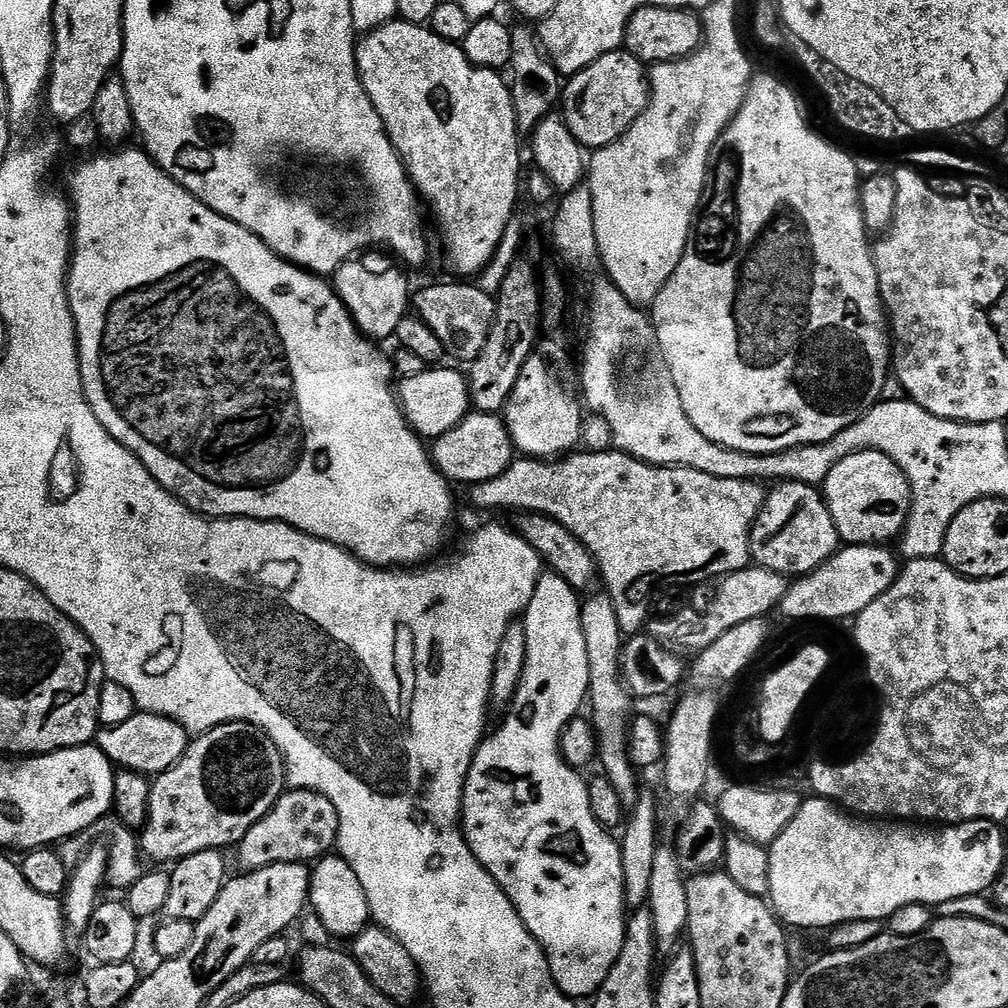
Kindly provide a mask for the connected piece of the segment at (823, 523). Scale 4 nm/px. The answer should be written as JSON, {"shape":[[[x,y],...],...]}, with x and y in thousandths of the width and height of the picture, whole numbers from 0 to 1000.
{"shape":[[[780,476],[769,481],[761,489],[754,509],[746,519],[742,546],[745,555],[753,563],[771,567],[779,573],[802,571],[809,563],[815,563],[834,543],[835,537],[827,522],[827,514],[821,505],[813,483]]]}

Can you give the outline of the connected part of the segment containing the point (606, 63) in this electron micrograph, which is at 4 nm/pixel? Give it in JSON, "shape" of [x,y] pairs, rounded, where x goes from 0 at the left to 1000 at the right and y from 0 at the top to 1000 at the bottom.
{"shape":[[[612,50],[597,54],[585,65],[572,71],[559,84],[558,94],[554,104],[562,125],[565,125],[565,133],[573,137],[580,149],[592,149],[605,145],[611,138],[617,137],[621,129],[634,117],[644,103],[644,68],[631,57],[621,50]]]}

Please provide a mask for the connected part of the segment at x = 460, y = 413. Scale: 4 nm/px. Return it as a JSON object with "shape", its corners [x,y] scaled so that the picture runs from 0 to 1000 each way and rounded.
{"shape":[[[425,363],[415,375],[403,375],[395,381],[395,396],[401,414],[405,416],[406,425],[413,428],[414,433],[428,438],[435,436],[442,427],[454,423],[458,415],[468,405],[468,390],[464,387],[464,375],[452,365],[441,363]]]}

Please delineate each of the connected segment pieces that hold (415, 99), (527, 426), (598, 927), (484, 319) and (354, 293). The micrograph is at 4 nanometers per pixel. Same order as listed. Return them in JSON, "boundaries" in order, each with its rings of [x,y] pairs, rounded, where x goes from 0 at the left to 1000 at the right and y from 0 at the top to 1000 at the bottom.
{"boundaries":[[[[396,18],[389,20],[386,24],[380,24],[377,28],[372,28],[370,32],[364,33],[354,43],[353,64],[357,70],[359,85],[363,89],[363,93],[367,93],[367,101],[371,101],[371,109],[375,109],[375,117],[379,117],[383,133],[405,169],[405,176],[409,178],[409,183],[413,186],[424,209],[426,211],[429,209],[433,213],[434,220],[437,221],[437,230],[440,233],[440,250],[444,253],[445,264],[456,273],[453,275],[475,275],[481,264],[490,256],[490,252],[502,232],[502,224],[506,224],[506,220],[513,213],[512,197],[518,194],[518,171],[516,175],[516,139],[518,139],[518,135],[512,130],[510,101],[505,80],[501,76],[499,79],[496,76],[499,74],[495,70],[487,67],[473,67],[471,63],[467,63],[457,45],[442,42],[442,38],[435,38],[435,34],[431,34],[428,27],[420,24],[408,24]]],[[[529,351],[522,363],[518,363],[518,371],[500,404],[498,416],[504,422],[508,443],[513,449],[524,454],[556,454],[574,441],[571,439],[574,438],[575,428],[579,425],[580,406],[572,390],[570,393],[548,370],[549,362],[537,353]]],[[[544,565],[537,570],[536,575],[530,581],[530,593],[526,593],[526,597],[522,601],[522,605],[518,609],[518,618],[522,625],[522,665],[518,669],[518,677],[512,686],[512,691],[509,692],[507,698],[503,699],[500,710],[500,715],[496,718],[496,723],[492,727],[481,729],[476,735],[475,742],[472,743],[472,751],[468,753],[468,759],[464,765],[464,771],[460,777],[460,800],[458,803],[458,824],[460,834],[466,839],[466,843],[470,847],[470,851],[474,851],[474,855],[481,861],[483,865],[490,871],[490,875],[494,875],[494,879],[498,879],[498,883],[502,887],[502,891],[506,891],[506,895],[510,899],[510,903],[514,903],[514,907],[518,911],[518,915],[522,919],[522,923],[526,923],[526,927],[532,934],[536,936],[536,940],[542,946],[544,957],[548,963],[548,969],[552,972],[553,978],[557,980],[563,988],[568,990],[576,990],[575,988],[583,988],[582,990],[590,989],[592,982],[597,978],[597,974],[601,974],[601,966],[605,966],[605,958],[609,958],[609,954],[613,954],[613,946],[617,946],[617,935],[619,934],[619,919],[621,916],[621,898],[619,896],[619,872],[617,871],[617,851],[615,850],[615,838],[612,830],[608,828],[604,822],[599,821],[593,815],[593,812],[589,812],[589,804],[585,804],[585,788],[583,787],[583,774],[580,773],[572,763],[565,761],[560,754],[560,750],[556,747],[556,729],[560,727],[560,722],[563,717],[576,709],[577,703],[580,701],[583,693],[583,682],[585,681],[585,653],[581,653],[581,629],[577,629],[577,613],[575,612],[576,592],[571,584],[565,581],[565,577],[562,577],[562,573],[558,573],[554,568]]],[[[452,280],[456,282],[429,282],[421,286],[411,294],[411,310],[418,317],[421,317],[431,331],[435,331],[435,339],[438,339],[441,350],[452,357],[467,359],[478,351],[478,343],[482,343],[482,337],[486,335],[486,329],[490,323],[492,314],[492,300],[487,290],[480,290],[471,281]]],[[[365,248],[345,258],[331,272],[333,290],[353,318],[354,325],[370,339],[388,338],[395,327],[395,319],[406,313],[405,274],[400,268],[388,253],[377,248]]]]}

